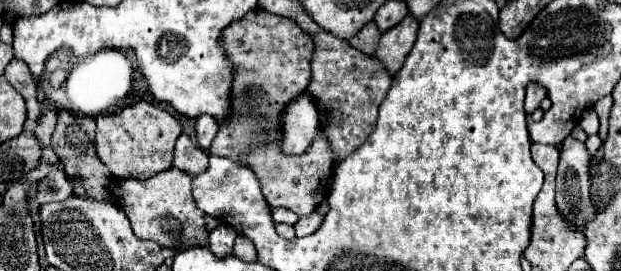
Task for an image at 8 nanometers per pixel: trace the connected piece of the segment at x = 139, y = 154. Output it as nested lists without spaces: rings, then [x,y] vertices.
[[[141,101],[137,105],[125,107],[113,115],[99,115],[95,147],[99,159],[107,169],[119,179],[147,179],[155,173],[167,171],[173,163],[173,147],[181,135],[181,123],[165,109]]]

